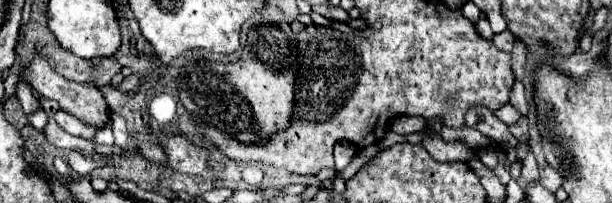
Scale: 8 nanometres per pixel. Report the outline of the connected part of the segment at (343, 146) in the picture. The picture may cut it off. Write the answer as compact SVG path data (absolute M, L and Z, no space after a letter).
M348 142L336 144L336 148L334 148L334 158L336 158L336 170L338 170L338 172L350 164L354 152L356 152L356 146L354 146L354 144L348 144Z

